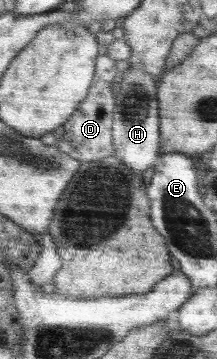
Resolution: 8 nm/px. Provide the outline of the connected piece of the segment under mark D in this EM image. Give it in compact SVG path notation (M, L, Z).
M103 53L97 61L97 75L88 98L79 106L73 117L53 132L57 146L74 159L83 162L102 161L112 157L116 152L114 144L115 118L113 117L113 81L117 77L115 61Z

